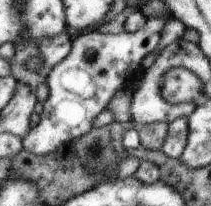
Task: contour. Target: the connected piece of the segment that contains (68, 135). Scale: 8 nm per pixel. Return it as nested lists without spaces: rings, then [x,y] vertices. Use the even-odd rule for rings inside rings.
[[[149,16],[145,24],[135,32],[113,34],[90,30],[77,36],[69,56],[49,73],[46,82],[49,94],[43,103],[40,123],[29,129],[24,138],[24,148],[45,156],[61,147],[74,145],[93,129],[97,116],[107,110],[107,106],[121,92],[125,82],[133,80],[135,74],[143,70],[139,64],[149,52],[155,50],[165,24],[165,18]]]

